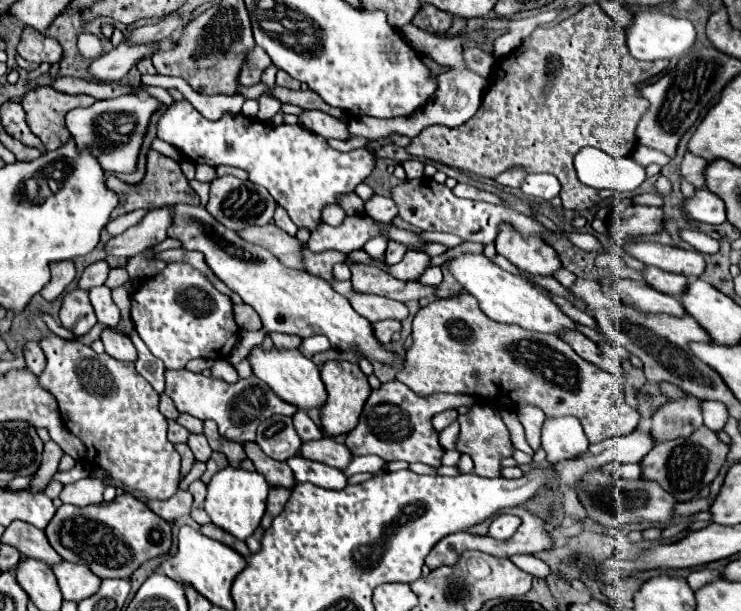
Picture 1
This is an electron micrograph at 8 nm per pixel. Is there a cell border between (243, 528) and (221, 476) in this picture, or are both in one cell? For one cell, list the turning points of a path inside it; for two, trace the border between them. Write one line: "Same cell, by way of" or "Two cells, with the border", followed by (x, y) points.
Same cell, by way of (245, 526), (230, 510)

